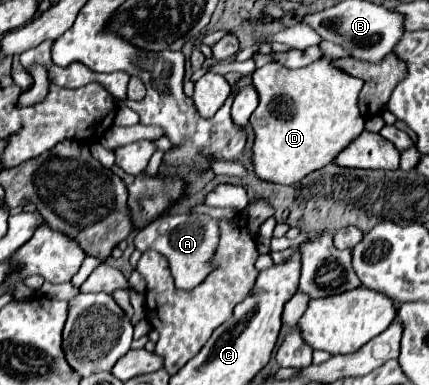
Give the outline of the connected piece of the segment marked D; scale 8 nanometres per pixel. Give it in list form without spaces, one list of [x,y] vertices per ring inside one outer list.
[[[322,56],[320,60],[298,70],[290,70],[280,62],[268,62],[266,66],[254,72],[252,84],[258,90],[260,104],[250,116],[250,124],[256,134],[252,160],[254,160],[254,172],[262,180],[278,184],[296,184],[306,174],[330,164],[354,138],[358,138],[358,134],[362,134],[364,116],[360,114],[358,108],[358,94],[362,90],[362,80],[346,74],[344,70],[338,70],[334,62],[336,62],[334,58]]]

